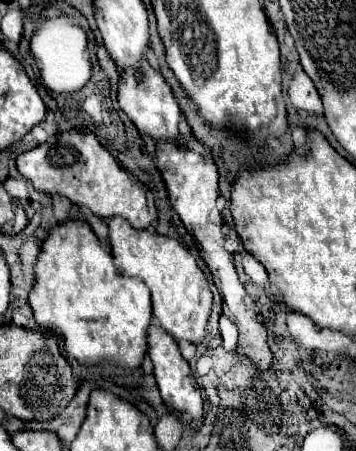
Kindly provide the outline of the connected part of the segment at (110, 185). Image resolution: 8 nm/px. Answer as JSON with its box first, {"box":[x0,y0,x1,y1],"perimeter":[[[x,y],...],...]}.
{"box":[17,131,157,229],"perimeter":[[[81,131],[57,133],[49,139],[49,143],[37,145],[35,149],[19,155],[17,169],[25,179],[33,183],[37,191],[47,193],[51,197],[53,195],[67,197],[73,205],[85,207],[101,219],[123,217],[135,229],[147,229],[157,219],[151,191],[141,181],[137,181],[137,177],[121,169],[93,133]]]}

